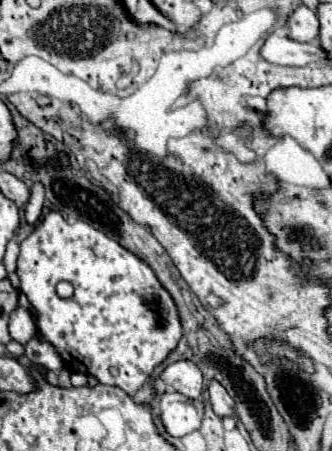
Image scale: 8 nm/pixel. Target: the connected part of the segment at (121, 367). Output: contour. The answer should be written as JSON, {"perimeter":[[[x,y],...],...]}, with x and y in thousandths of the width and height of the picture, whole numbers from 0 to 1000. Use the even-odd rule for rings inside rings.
{"perimeter":[[[148,470],[136,483],[123,483],[93,523],[63,537],[51,612],[63,621],[57,639],[75,647],[99,678],[117,741],[172,772],[190,807],[214,825],[286,834],[304,851],[358,856],[389,878],[407,878],[407,869],[455,838],[467,812],[485,807],[491,794],[545,754],[551,727],[539,718],[539,696],[527,692],[527,670],[479,630],[467,603],[407,563],[377,554],[358,537],[334,532],[244,488],[208,497],[178,470]],[[184,621],[214,625],[226,639],[220,656],[202,665],[166,647],[166,634]]]}

